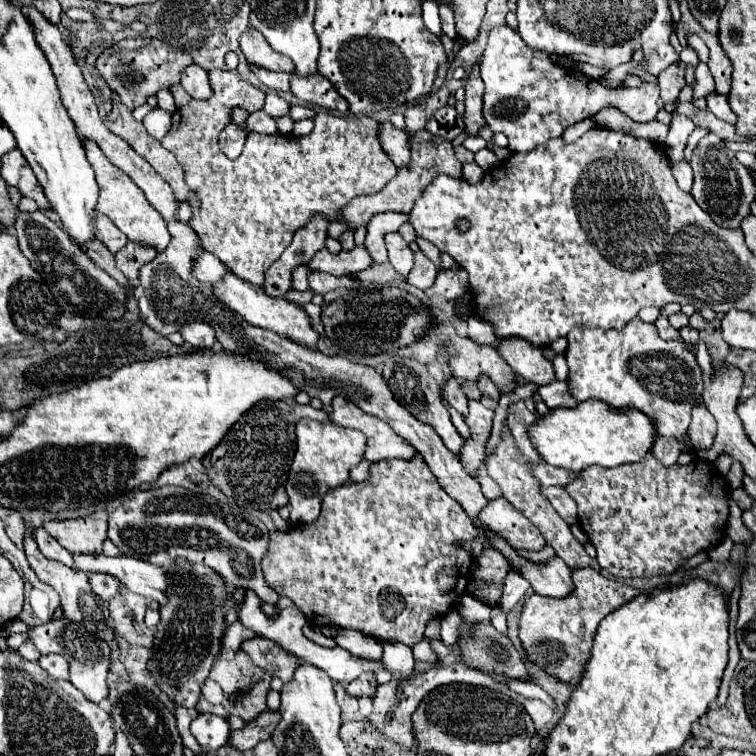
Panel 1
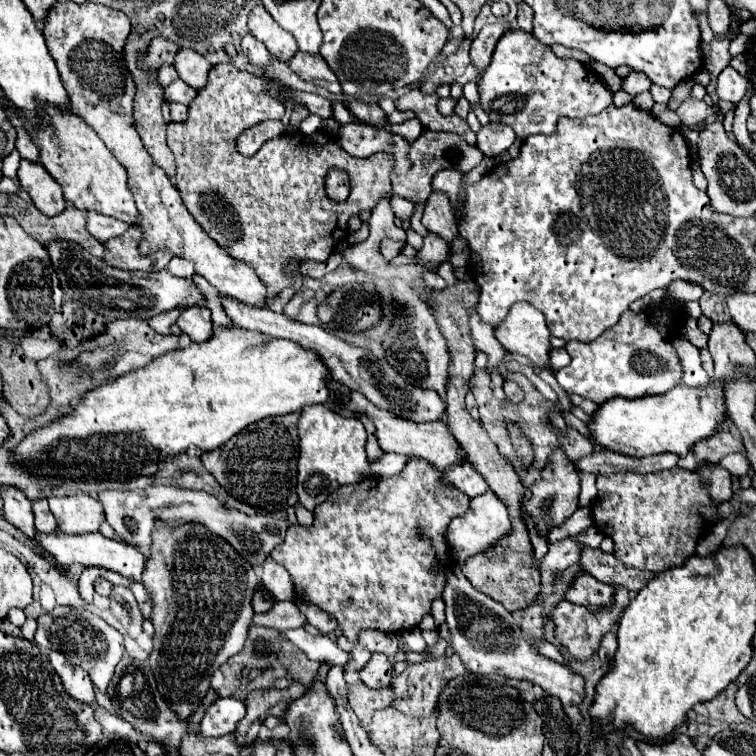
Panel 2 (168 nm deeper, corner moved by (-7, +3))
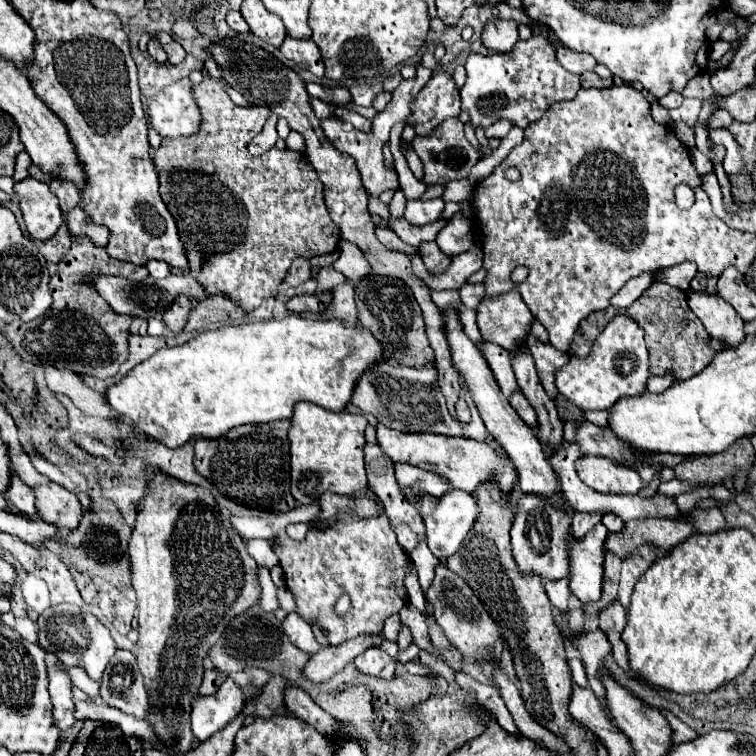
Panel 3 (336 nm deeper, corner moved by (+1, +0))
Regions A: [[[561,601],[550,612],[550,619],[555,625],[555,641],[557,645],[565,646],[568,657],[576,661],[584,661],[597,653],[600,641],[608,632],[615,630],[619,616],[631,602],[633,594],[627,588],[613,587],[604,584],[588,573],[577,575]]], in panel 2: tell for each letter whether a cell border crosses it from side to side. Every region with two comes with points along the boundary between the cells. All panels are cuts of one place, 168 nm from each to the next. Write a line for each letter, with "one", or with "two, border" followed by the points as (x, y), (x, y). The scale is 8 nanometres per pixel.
A: two, border (615, 587), (613, 603), (609, 607), (596, 611), (589, 610), (584, 605), (565, 601)

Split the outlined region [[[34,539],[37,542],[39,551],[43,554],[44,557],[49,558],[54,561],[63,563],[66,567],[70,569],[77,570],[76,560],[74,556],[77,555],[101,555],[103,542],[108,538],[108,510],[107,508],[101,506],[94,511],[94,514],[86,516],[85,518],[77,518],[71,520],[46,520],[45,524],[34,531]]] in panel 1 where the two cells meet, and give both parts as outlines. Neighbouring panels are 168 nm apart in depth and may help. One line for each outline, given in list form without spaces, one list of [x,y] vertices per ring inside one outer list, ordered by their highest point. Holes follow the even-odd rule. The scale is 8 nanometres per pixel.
[[[101,506],[94,511],[94,514],[85,518],[71,520],[46,520],[42,526],[53,539],[58,541],[59,545],[70,551],[73,556],[77,555],[101,555],[103,542],[108,538],[108,510]]]
[[[42,527],[38,528],[34,533],[34,539],[37,542],[39,551],[41,551],[44,557],[63,563],[63,565],[70,567],[70,569],[77,570],[73,554],[61,547],[58,541],[53,539],[45,529],[42,529]]]

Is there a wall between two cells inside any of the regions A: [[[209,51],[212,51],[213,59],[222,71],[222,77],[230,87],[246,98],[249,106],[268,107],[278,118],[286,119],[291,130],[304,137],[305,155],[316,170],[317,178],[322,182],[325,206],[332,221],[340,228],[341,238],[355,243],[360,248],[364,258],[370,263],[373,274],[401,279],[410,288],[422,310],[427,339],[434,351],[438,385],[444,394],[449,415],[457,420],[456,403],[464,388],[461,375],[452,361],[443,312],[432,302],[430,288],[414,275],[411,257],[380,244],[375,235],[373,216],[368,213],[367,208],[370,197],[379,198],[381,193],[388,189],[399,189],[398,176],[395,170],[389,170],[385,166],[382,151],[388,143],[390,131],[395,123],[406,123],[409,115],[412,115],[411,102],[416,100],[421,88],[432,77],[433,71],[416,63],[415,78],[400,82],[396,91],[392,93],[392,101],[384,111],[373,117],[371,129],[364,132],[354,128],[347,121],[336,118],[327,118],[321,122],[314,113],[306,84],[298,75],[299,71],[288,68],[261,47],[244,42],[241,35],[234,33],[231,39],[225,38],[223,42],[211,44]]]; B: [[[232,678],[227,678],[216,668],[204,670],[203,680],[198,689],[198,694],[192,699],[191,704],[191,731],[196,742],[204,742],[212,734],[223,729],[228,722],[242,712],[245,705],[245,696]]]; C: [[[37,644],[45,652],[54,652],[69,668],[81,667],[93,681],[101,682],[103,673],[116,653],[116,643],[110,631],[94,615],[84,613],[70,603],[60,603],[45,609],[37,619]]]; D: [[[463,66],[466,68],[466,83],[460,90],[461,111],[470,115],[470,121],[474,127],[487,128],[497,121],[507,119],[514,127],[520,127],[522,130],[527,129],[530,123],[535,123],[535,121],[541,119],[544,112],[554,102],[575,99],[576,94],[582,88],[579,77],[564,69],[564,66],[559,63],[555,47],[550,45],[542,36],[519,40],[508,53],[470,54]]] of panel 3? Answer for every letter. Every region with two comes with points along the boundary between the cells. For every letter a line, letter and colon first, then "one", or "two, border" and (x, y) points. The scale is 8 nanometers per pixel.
A: two, border (321, 122), (323, 135), (355, 162), (368, 198)
B: two, border (226, 677), (219, 689), (213, 694), (206, 696), (198, 694)
C: one
D: one

